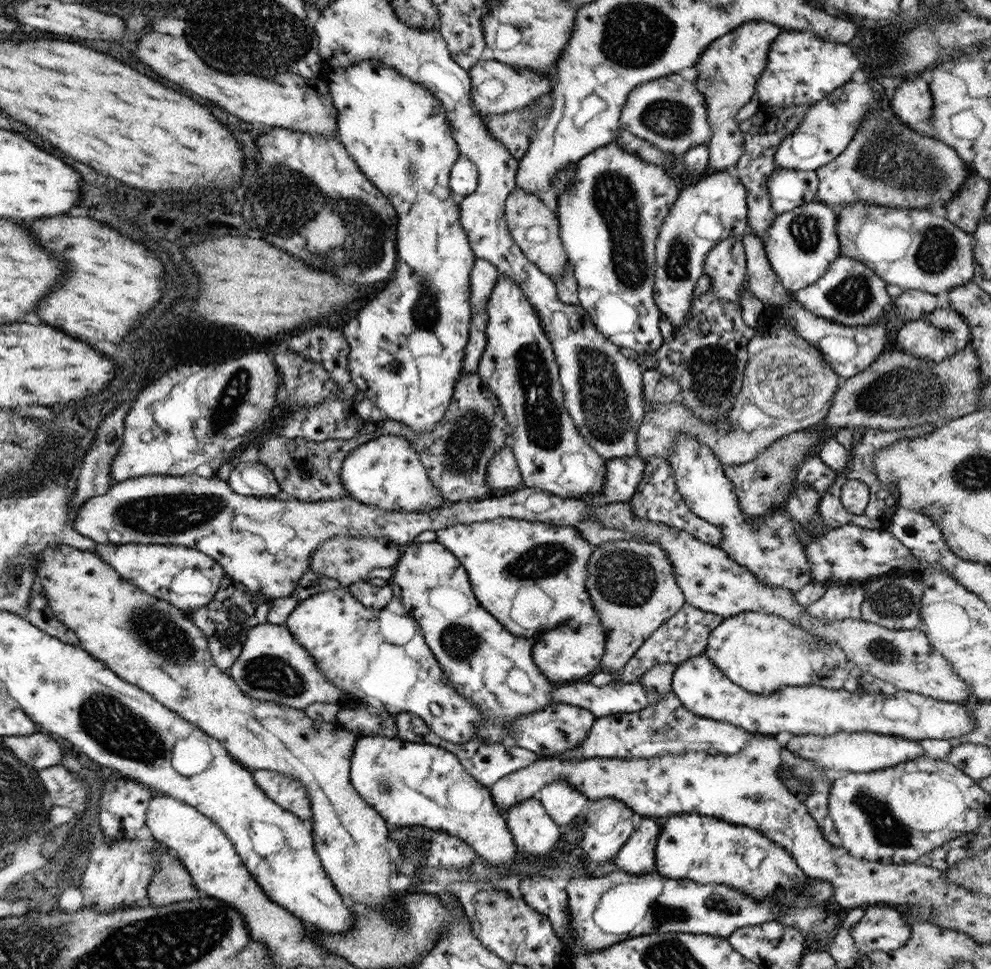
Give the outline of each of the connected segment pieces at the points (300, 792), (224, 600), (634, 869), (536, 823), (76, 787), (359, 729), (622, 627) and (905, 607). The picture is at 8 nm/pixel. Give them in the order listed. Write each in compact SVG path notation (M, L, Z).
M264 770L252 771L251 776L258 789L283 810L294 814L302 821L310 820L310 804L306 797L306 788L298 780L278 772Z
M224 575L215 596L207 604L186 612L187 618L204 634L212 662L220 671L229 671L231 663L240 653L247 632L258 624L267 623L270 602L261 593L255 594Z
M643 817L639 827L631 833L612 860L616 870L625 870L630 875L651 873L659 831L658 817Z
M537 796L521 800L503 814L516 851L528 858L543 858L559 840L558 824L547 816Z
M62 765L42 768L35 773L52 806L67 806L77 812L87 806L89 786L83 780L73 778Z
M361 706L355 709L339 709L336 722L357 737L375 737L382 729L382 718L375 713L370 714Z
M619 539L597 545L589 554L586 571L584 585L605 631L600 665L613 672L623 668L643 640L664 620L671 618L685 599L675 584L670 560L655 543Z
M900 573L889 574L865 584L866 598L859 605L860 620L867 623L878 624L883 628L917 629L921 627L919 618L919 599L922 592L920 584L907 575Z

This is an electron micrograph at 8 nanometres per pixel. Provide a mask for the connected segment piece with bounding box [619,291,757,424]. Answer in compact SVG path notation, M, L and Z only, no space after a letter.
M705 291L703 294L693 296L691 308L687 312L687 322L679 328L675 328L674 335L669 341L665 341L656 351L639 358L633 351L619 347L620 353L627 359L635 362L642 370L657 370L661 376L675 379L679 384L679 396L677 403L689 407L690 411L697 415L705 424L713 424L726 417L726 412L731 408L735 394L741 390L742 373L747 363L747 343L756 334L756 328L747 326L741 318L740 310L735 303L723 300L715 296L713 292Z

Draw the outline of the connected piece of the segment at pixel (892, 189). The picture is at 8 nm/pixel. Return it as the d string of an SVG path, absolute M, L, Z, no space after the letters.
M872 108L864 116L849 144L831 162L814 170L817 177L815 201L835 210L855 201L902 209L925 209L931 204L944 207L947 201L954 199L971 171L950 146L939 142L933 136L921 136L903 129L902 126L907 122L898 119L894 112L886 123L877 122L874 118L879 109Z

